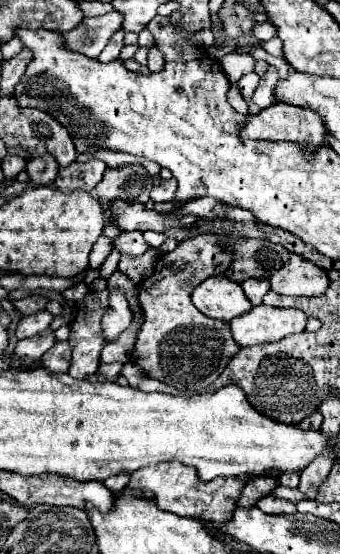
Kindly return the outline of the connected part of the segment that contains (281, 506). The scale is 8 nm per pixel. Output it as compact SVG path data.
M272 494L260 498L256 502L256 508L260 508L262 512L266 514L294 514L296 512L296 506L288 500L282 500L282 498L276 498Z

